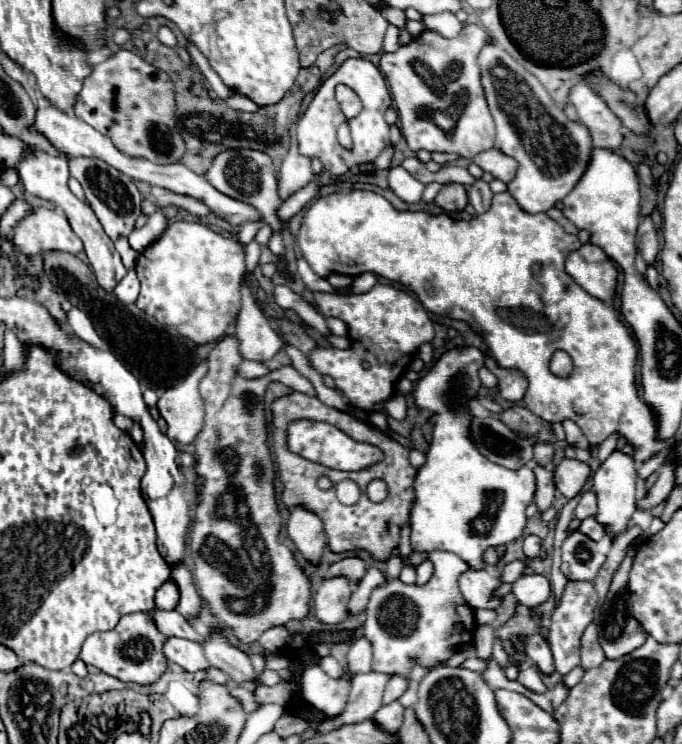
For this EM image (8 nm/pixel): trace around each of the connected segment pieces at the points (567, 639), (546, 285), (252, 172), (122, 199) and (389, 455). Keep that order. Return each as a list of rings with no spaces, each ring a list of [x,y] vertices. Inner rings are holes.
[[[584,581],[566,583],[560,603],[556,605],[552,613],[552,625],[550,625],[550,635],[548,635],[548,643],[554,655],[554,667],[560,675],[566,675],[572,667],[580,663],[580,635],[584,633],[584,627],[588,627],[588,623],[594,617],[592,613],[594,613],[596,601],[598,601],[598,593],[592,583],[584,583]]]
[[[374,191],[330,193],[318,197],[306,209],[296,241],[302,257],[320,277],[328,277],[330,273],[356,277],[370,271],[412,291],[428,311],[468,323],[482,335],[490,355],[500,367],[520,369],[528,377],[530,385],[524,403],[544,421],[576,421],[590,445],[600,445],[610,433],[620,431],[634,445],[636,461],[646,461],[654,453],[666,451],[666,443],[656,441],[656,419],[650,407],[638,399],[636,341],[610,303],[588,295],[564,271],[564,259],[576,251],[576,247],[582,247],[582,243],[544,211],[528,215],[508,191],[494,195],[490,209],[472,219],[454,219],[444,211],[438,215],[426,211],[398,211],[388,199]],[[556,349],[566,351],[574,361],[574,371],[566,379],[552,375],[548,369]]]
[[[224,149],[220,151],[220,155],[216,155],[212,167],[204,173],[204,177],[220,193],[260,209],[264,221],[274,229],[274,237],[268,241],[268,247],[272,253],[284,257],[284,241],[282,241],[284,223],[276,217],[276,207],[280,199],[276,199],[276,169],[272,165],[272,159],[264,151],[256,151],[256,149]]]
[[[90,157],[70,159],[70,175],[76,177],[82,183],[90,207],[94,209],[96,217],[100,219],[104,231],[108,233],[108,237],[112,241],[116,241],[116,237],[128,237],[136,229],[134,227],[136,225],[136,219],[142,213],[140,211],[142,195],[136,189],[136,185],[132,183],[130,177],[122,175],[120,171],[116,171],[108,163],[104,163],[100,159],[90,159]]]
[[[298,391],[274,401],[272,413],[274,413],[272,439],[274,439],[274,449],[276,449],[276,463],[278,463],[280,481],[284,483],[284,491],[280,495],[282,503],[286,507],[294,507],[294,505],[302,503],[306,509],[314,511],[324,521],[324,531],[328,535],[328,547],[332,551],[340,553],[340,551],[352,551],[352,549],[368,549],[376,559],[388,559],[390,551],[398,545],[400,527],[406,523],[410,509],[414,505],[414,487],[412,485],[414,485],[416,469],[410,465],[408,449],[404,449],[400,443],[396,443],[392,437],[384,435],[382,431],[374,429],[372,425],[358,421],[356,417],[352,417],[344,411],[324,405],[318,397],[310,397],[310,395],[298,393]],[[292,419],[316,419],[316,421],[332,423],[334,427],[340,427],[340,431],[344,431],[352,439],[380,447],[384,451],[384,461],[380,461],[372,467],[366,467],[364,471],[332,471],[330,467],[324,467],[320,463],[300,459],[300,455],[292,455],[292,451],[288,451],[288,445],[284,443],[284,427],[288,427],[288,423],[292,423]],[[320,477],[328,477],[332,481],[332,487],[320,489],[318,487]],[[342,479],[352,479],[360,487],[360,493],[362,493],[360,501],[352,507],[342,505],[336,497],[336,483]],[[372,479],[384,479],[388,485],[388,497],[382,503],[372,503],[366,495],[366,485]]]

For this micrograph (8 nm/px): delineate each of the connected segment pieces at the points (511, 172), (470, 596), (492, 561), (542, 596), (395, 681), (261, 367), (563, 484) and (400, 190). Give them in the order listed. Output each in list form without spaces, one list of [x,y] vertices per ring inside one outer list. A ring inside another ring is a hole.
[[[488,149],[488,151],[480,153],[480,155],[476,155],[474,163],[478,163],[494,179],[500,179],[504,183],[510,183],[514,179],[514,175],[516,175],[516,169],[518,169],[518,163],[512,157],[500,153],[496,149]]]
[[[466,571],[460,577],[460,591],[474,609],[498,609],[504,601],[494,595],[500,585],[500,577],[490,571]]]
[[[490,547],[488,551],[484,551],[484,563],[488,563],[488,567],[496,567],[504,555],[506,547]]]
[[[522,575],[516,583],[514,583],[514,595],[518,597],[518,601],[526,607],[538,607],[544,601],[550,599],[552,595],[552,587],[548,583],[548,577],[544,575]]]
[[[392,675],[390,681],[388,681],[388,685],[386,685],[382,703],[388,705],[388,703],[396,701],[396,699],[406,691],[406,687],[408,687],[408,679],[404,679],[404,677],[400,677],[400,675]]]
[[[244,359],[240,365],[240,375],[246,379],[256,379],[256,377],[264,377],[268,373],[268,367],[264,363],[256,363],[256,361],[248,361]]]
[[[564,457],[558,463],[556,473],[554,473],[556,489],[568,499],[576,497],[584,489],[588,479],[590,479],[590,465],[584,461],[578,461],[578,459],[566,459]]]
[[[394,167],[390,169],[388,175],[388,185],[392,187],[392,191],[406,203],[418,203],[422,199],[422,191],[424,191],[424,183],[416,181],[404,167]]]

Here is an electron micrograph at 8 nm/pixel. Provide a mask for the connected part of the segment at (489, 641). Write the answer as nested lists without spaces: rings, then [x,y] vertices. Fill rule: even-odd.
[[[478,625],[474,633],[474,643],[476,643],[476,655],[482,659],[490,659],[492,655],[492,645],[494,645],[494,627],[490,625]]]

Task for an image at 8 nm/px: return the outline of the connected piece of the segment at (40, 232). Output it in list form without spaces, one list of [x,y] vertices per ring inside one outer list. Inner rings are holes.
[[[38,207],[16,227],[14,243],[26,255],[34,255],[38,251],[48,249],[68,251],[72,255],[84,251],[84,243],[80,243],[80,237],[72,231],[68,219],[64,219],[64,211],[50,211],[44,207]]]

